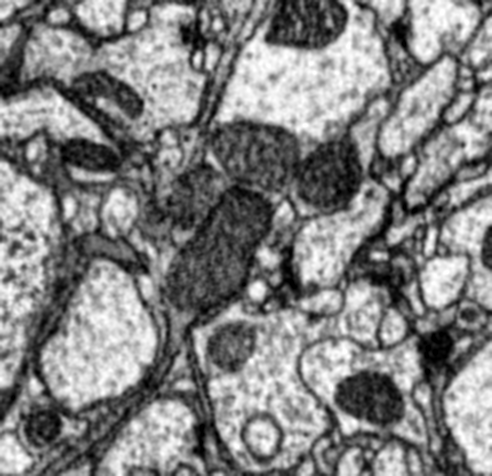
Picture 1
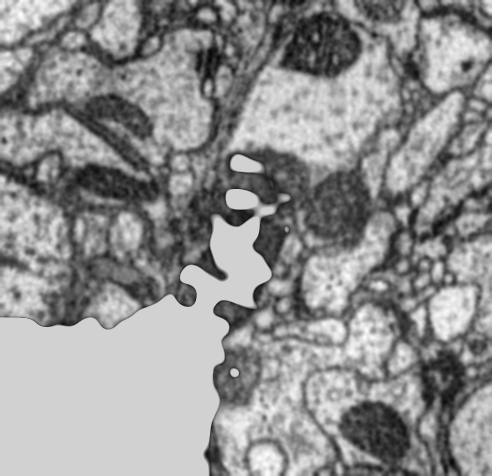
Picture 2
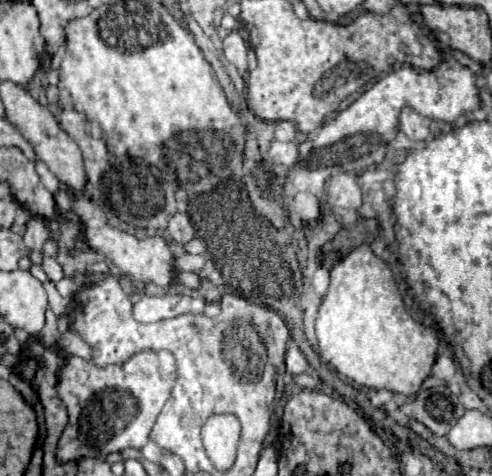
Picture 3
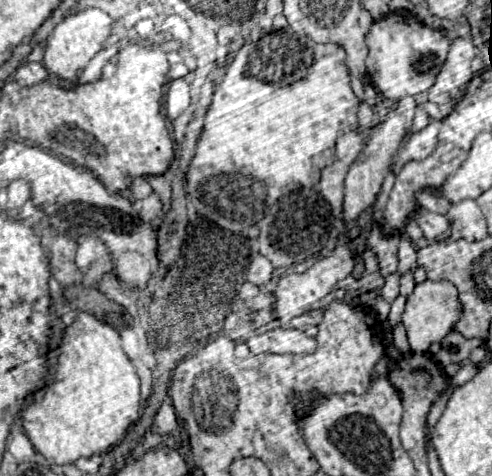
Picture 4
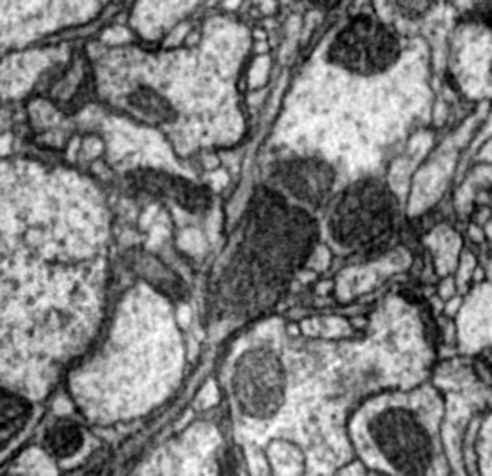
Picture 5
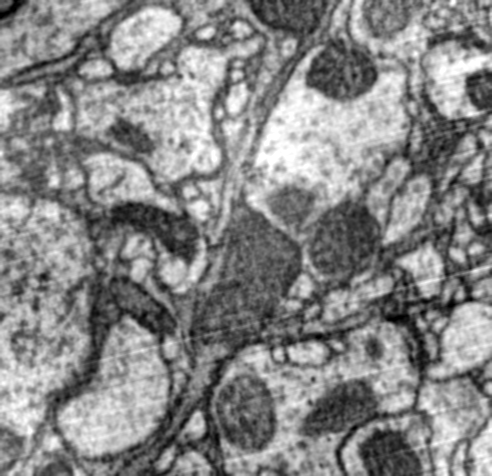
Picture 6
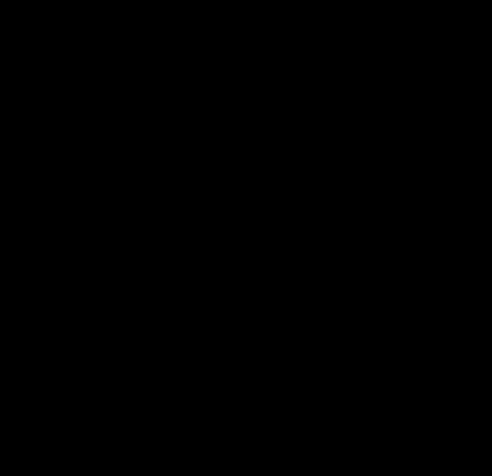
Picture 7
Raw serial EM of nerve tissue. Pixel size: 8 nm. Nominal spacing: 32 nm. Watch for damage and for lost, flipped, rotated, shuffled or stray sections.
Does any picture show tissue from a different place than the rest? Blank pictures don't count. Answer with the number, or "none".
none

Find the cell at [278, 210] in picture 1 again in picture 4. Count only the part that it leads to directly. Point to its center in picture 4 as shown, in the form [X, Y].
[260, 272]

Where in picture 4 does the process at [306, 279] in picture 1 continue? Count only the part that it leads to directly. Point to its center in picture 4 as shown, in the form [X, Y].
[296, 293]

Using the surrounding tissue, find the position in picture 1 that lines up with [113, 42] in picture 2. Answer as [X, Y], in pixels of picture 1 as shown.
[101, 18]

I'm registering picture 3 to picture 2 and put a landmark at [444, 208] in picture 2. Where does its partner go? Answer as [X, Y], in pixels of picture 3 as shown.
[24, 196]

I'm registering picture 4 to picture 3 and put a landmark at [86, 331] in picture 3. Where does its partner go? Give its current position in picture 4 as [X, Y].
[368, 354]

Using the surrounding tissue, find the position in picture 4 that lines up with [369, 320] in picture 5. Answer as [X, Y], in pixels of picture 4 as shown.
[316, 329]

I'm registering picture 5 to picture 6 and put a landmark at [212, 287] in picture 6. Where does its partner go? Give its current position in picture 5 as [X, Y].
[230, 258]

